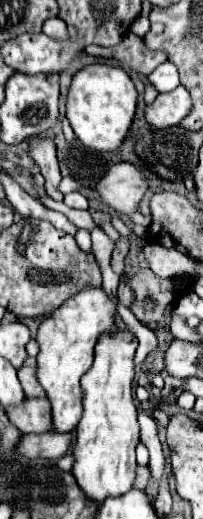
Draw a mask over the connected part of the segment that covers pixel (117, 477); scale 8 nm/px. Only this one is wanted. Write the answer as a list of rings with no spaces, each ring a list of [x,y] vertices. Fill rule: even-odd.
[[[105,333],[99,337],[95,345],[95,361],[93,367],[81,377],[83,389],[83,417],[77,425],[77,443],[73,449],[75,465],[73,475],[87,493],[87,497],[103,503],[107,495],[123,495],[131,489],[135,481],[135,445],[139,441],[139,423],[137,423],[137,401],[133,397],[133,379],[135,379],[135,349],[137,339],[129,333]]]

